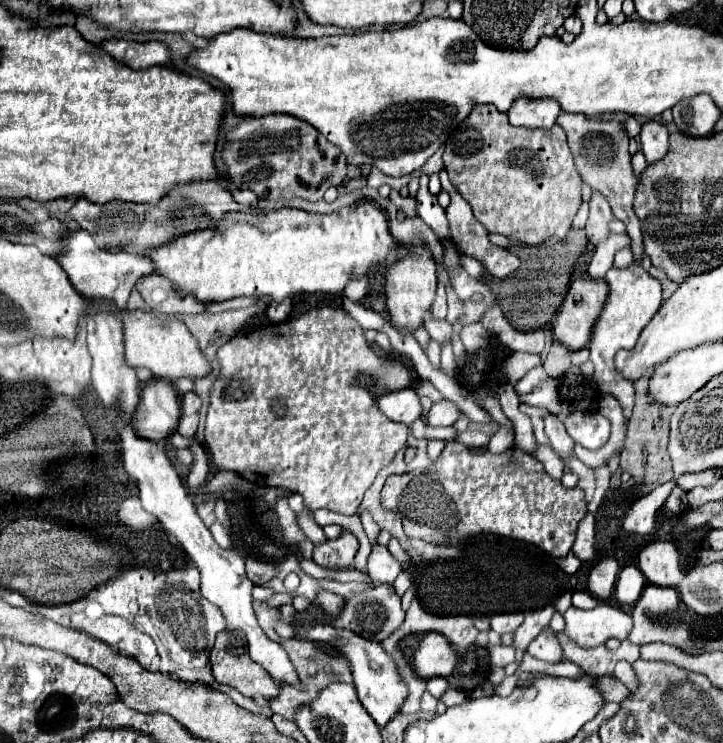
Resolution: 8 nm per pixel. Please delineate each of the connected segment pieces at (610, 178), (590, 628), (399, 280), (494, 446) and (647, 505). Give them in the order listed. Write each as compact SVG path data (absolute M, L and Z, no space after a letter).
M559 112L557 124L563 126L567 132L567 140L569 140L571 152L575 156L575 164L577 164L581 178L593 190L601 190L603 196L607 196L607 200L613 208L613 214L625 224L625 232L631 239L634 261L640 263L644 254L643 235L639 218L633 214L633 198L637 192L639 178L631 170L631 156L627 150L629 138L625 136L621 124L615 120L605 122L605 120L589 118L583 114L569 114L569 112Z
M599 604L593 610L571 606L563 616L567 622L565 634L583 648L595 648L609 638L625 640L633 628L631 614L609 604Z
M419 246L415 248L415 252L411 252L411 256L395 260L395 264L391 264L387 270L387 284L385 284L385 304L395 328L403 332L413 332L415 328L419 328L423 324L425 312L431 310L435 288L437 288L437 266L435 256L429 248Z
M501 426L501 428L491 436L489 450L495 452L495 454L501 454L503 450L507 450L507 448L513 446L513 440L515 440L515 432L513 432L513 428L509 428L509 426Z
M663 484L657 490L653 490L651 494L639 498L625 514L625 520L621 524L621 528L625 532L635 532L641 536L653 534L655 532L655 514L657 510L663 506L665 498L669 496L669 492L673 490L673 484Z

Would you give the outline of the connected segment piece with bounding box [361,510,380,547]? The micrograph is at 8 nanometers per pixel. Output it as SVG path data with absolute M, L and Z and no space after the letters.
M367 510L362 511L361 522L364 531L370 541L371 546L375 546L377 543L377 534L380 532L380 528L373 520L371 514Z

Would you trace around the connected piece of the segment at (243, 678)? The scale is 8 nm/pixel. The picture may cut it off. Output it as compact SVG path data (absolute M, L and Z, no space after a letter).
M223 630L217 636L215 648L211 652L211 664L213 664L213 676L215 676L215 680L219 684L233 686L243 696L261 696L261 698L267 698L267 700L273 700L273 698L279 696L277 682L259 664L255 664L251 660L251 656L247 652L247 640L243 640L243 634L241 632Z

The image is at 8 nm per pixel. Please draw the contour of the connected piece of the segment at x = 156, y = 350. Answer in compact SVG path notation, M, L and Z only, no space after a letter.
M123 312L125 324L125 356L129 366L143 366L159 378L205 378L211 374L211 364L199 348L197 338L189 328L175 318L157 318L149 312Z

